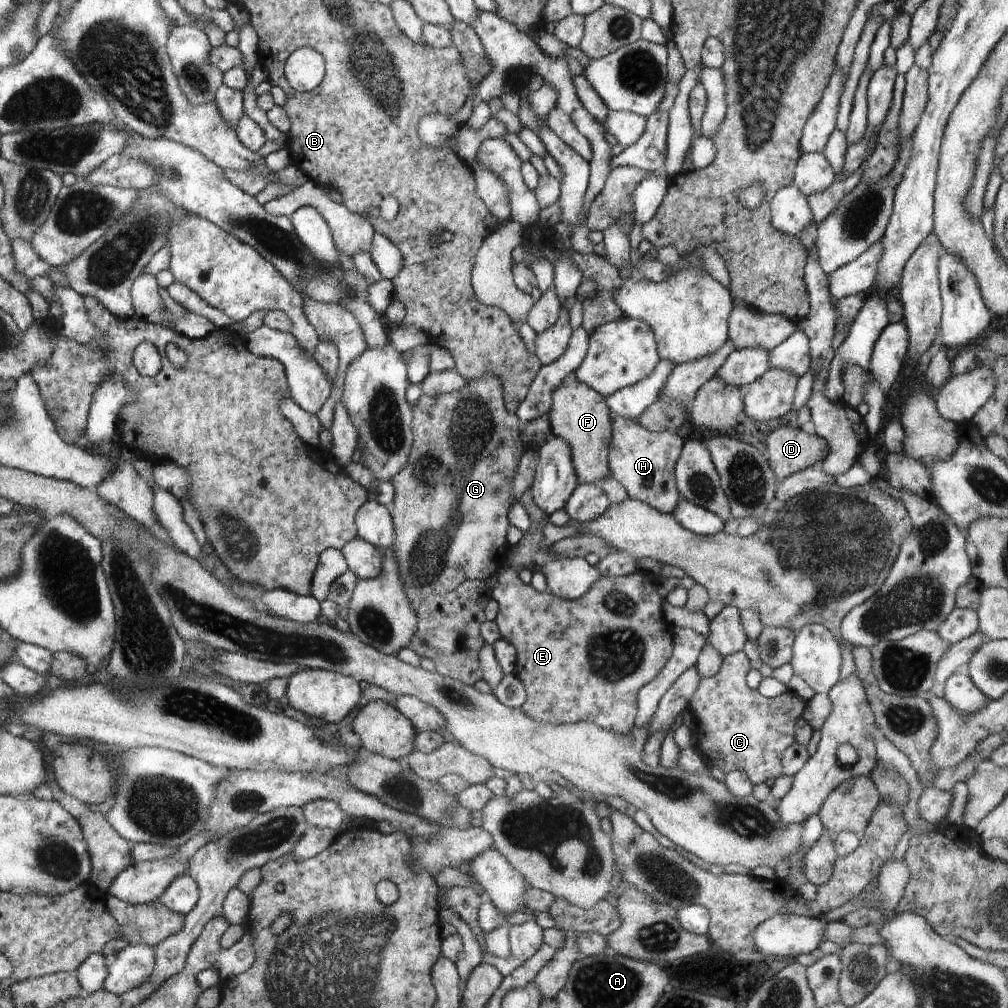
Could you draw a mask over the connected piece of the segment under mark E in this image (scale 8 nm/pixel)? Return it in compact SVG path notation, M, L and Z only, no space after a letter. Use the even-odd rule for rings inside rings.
M504 567L497 572L496 584L491 590L499 604L495 621L502 639L516 648L513 672L524 684L527 694L521 709L532 720L555 725L592 721L609 731L630 732L637 717L638 690L664 668L674 648L672 628L661 609L664 598L656 592L659 578L642 571L619 577L602 575L584 596L571 601L549 591L538 592L520 580L514 567Z

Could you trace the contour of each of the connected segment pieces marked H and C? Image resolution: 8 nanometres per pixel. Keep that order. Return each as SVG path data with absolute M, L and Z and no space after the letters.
M612 415L612 438L607 450L611 475L624 487L630 499L636 499L662 514L672 515L681 496L675 483L675 464L685 441L673 431L652 432L637 420Z
M744 651L723 657L718 674L702 677L689 702L689 711L702 728L698 752L707 767L720 768L726 775L743 770L752 784L783 775L783 752L795 742L794 726L809 700L792 691L769 699L754 687L750 661Z

